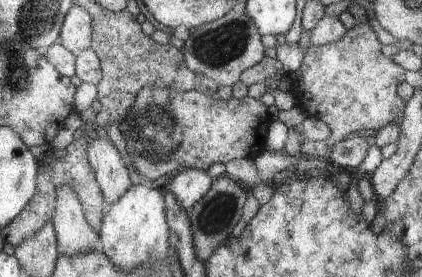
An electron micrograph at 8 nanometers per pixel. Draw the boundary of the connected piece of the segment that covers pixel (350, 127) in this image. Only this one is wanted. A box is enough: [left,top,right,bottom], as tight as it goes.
[291,22,406,160]

